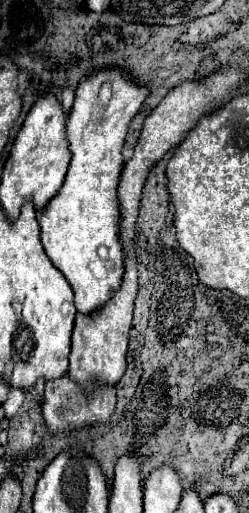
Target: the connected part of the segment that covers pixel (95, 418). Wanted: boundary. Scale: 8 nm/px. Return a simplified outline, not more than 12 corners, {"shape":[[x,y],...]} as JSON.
{"shape":[[68,376],[46,382],[50,434],[108,424],[114,388],[86,398]]}

